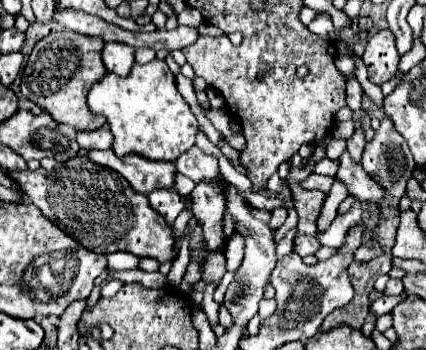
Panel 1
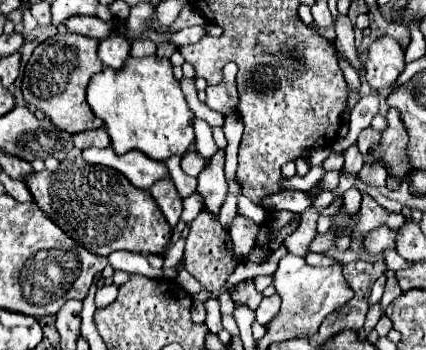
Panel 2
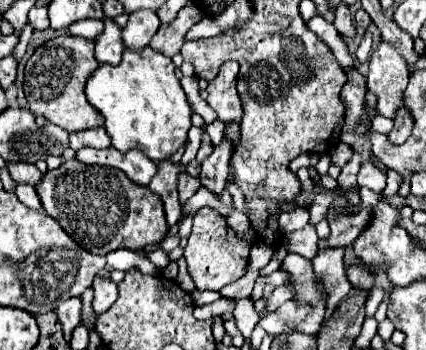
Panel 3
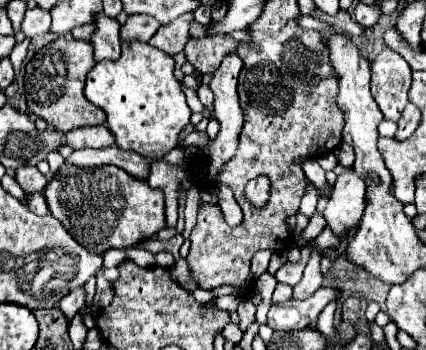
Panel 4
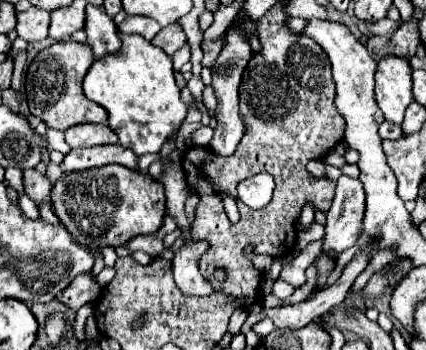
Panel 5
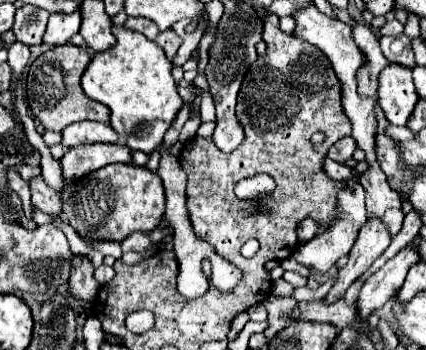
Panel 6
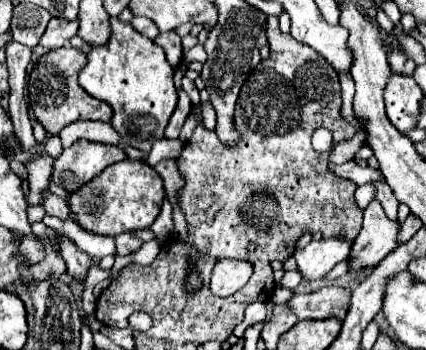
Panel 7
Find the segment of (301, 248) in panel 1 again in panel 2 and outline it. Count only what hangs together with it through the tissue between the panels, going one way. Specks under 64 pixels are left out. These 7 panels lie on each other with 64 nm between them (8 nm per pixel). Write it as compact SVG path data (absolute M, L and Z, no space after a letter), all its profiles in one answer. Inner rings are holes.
M328 230L324 236L316 234L312 244L308 246L308 252L324 252L330 246L334 246L334 234L332 234L332 230Z

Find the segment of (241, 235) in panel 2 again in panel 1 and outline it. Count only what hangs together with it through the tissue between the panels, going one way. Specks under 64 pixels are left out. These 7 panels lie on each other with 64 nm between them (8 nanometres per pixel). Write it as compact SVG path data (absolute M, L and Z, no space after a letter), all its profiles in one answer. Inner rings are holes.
M234 232L226 244L226 270L234 272L240 266L242 256L244 256L244 238L238 232Z

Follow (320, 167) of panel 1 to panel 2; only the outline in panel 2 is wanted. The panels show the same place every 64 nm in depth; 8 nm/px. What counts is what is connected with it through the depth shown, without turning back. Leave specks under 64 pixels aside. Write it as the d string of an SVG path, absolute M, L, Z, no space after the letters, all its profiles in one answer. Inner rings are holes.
M330 154L330 156L322 162L322 168L324 168L326 172L330 172L330 170L342 170L342 166L344 166L344 156L342 156L342 154Z

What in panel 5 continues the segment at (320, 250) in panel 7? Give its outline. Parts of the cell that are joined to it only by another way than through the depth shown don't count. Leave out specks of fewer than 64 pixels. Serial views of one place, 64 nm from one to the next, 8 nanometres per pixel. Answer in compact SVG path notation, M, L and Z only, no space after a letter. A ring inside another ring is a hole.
M340 176L336 180L336 196L326 212L324 250L342 252L356 244L364 218L364 188L360 180Z

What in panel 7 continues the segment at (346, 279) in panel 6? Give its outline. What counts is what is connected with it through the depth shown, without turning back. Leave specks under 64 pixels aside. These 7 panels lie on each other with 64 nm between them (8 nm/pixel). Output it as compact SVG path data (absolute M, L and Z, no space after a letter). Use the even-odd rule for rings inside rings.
M370 202L364 210L364 224L360 234L354 240L352 252L350 252L350 270L360 268L374 268L384 256L396 248L396 236L400 230L400 222L392 222L386 218L380 206L376 202Z

